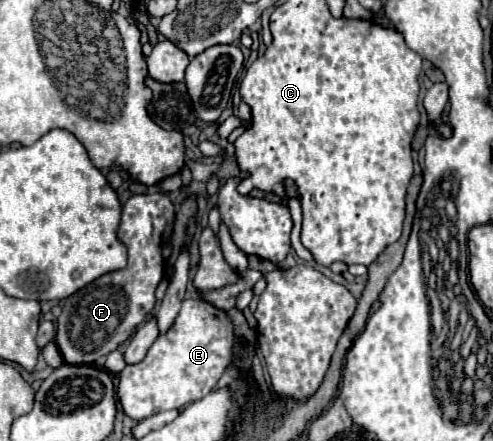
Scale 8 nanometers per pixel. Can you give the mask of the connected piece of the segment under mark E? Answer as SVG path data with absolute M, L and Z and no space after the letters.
M192 298L192 300L184 300L182 308L174 320L174 324L170 326L168 332L160 334L154 344L150 346L146 358L138 364L128 364L122 372L120 372L120 382L118 382L118 400L120 406L124 408L124 412L140 422L156 412L162 410L172 410L172 408L184 408L190 402L196 402L200 398L204 398L220 380L220 376L224 374L226 366L232 362L234 356L234 324L228 318L228 314L216 306L212 306L210 302L202 300L202 298Z

